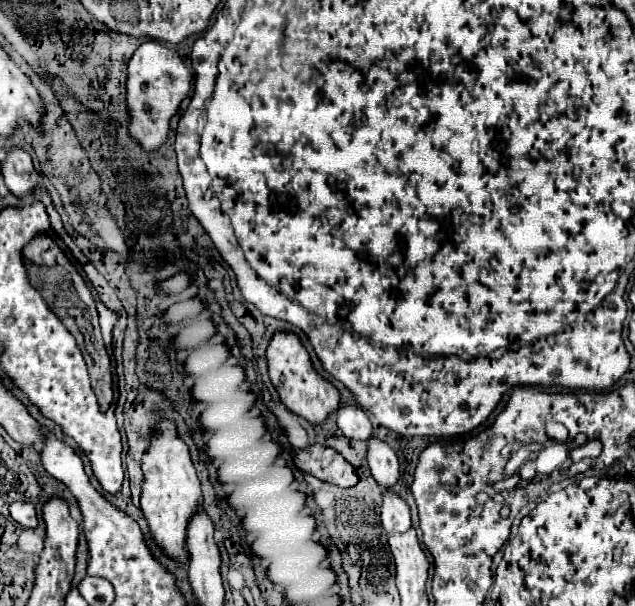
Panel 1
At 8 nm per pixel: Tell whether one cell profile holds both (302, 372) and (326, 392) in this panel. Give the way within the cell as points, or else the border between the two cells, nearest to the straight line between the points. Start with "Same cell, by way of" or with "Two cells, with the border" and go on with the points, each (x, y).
Same cell, by way of (317, 383)

